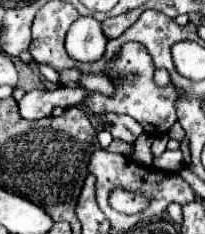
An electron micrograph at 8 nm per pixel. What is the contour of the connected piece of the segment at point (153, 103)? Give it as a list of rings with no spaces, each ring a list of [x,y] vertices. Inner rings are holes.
[[[126,42],[120,52],[108,62],[104,74],[114,84],[114,96],[104,96],[100,92],[90,92],[84,100],[84,106],[88,106],[96,114],[116,112],[116,114],[128,114],[136,122],[142,124],[144,132],[152,138],[166,134],[172,124],[176,122],[176,100],[180,98],[180,90],[176,90],[174,84],[158,86],[154,82],[154,62],[148,54],[148,50],[138,42]]]

